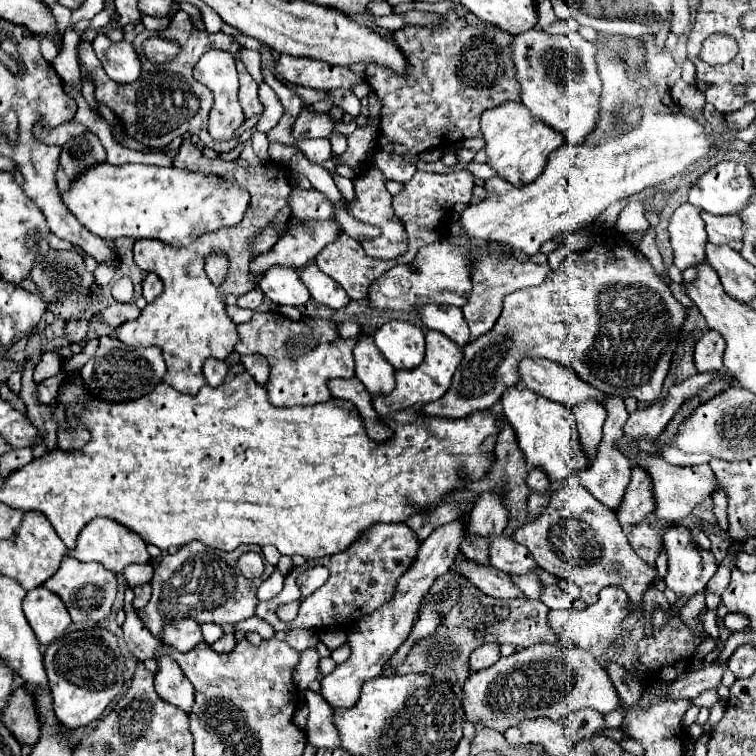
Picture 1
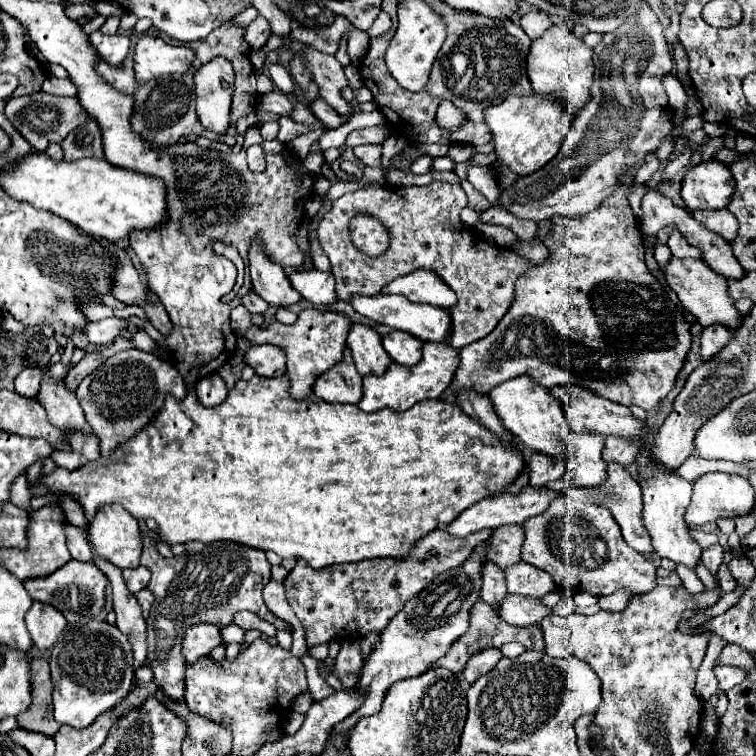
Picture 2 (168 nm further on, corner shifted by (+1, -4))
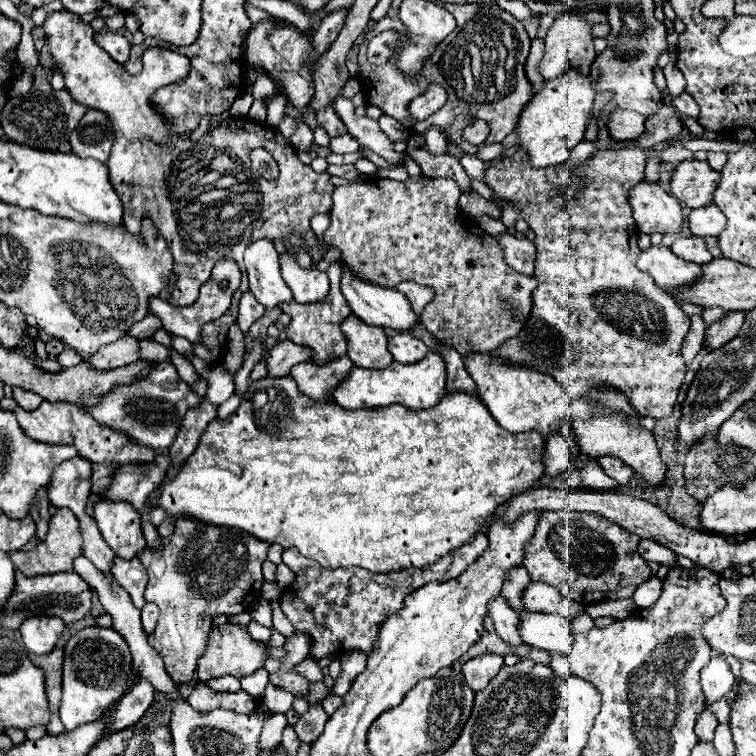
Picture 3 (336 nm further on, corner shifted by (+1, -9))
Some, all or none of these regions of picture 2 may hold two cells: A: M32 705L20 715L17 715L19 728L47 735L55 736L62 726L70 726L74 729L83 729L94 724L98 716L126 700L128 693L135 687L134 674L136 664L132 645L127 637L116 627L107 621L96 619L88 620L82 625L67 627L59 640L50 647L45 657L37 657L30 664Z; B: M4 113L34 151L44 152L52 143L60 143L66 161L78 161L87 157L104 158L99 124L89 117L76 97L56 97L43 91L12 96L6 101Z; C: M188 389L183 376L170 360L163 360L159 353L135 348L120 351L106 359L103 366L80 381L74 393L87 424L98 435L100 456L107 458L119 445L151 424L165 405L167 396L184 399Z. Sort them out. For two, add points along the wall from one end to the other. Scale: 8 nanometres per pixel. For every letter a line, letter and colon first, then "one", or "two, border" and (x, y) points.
A: two, border (47, 656), (53, 686), (51, 694), (53, 717), (61, 726)
B: two, border (89, 117), (79, 124), (60, 144)
C: one

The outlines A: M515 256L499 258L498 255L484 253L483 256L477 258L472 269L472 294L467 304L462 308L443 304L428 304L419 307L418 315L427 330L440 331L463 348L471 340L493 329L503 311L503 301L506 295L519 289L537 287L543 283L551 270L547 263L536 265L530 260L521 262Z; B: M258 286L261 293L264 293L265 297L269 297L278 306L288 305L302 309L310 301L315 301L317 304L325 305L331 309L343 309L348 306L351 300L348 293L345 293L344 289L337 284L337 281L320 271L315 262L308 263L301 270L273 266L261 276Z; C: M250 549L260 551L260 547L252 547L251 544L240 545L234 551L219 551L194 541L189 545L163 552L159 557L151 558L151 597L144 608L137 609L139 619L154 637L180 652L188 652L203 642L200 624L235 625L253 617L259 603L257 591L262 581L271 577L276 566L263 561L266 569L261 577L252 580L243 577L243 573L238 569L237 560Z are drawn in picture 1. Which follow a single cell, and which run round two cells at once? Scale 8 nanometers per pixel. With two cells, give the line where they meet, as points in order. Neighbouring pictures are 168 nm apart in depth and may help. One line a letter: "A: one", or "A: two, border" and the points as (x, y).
A: two, border (462, 308), (461, 313), (469, 329), (471, 339)
B: two, border (299, 270), (298, 276), (300, 281), (309, 292), (312, 300)
C: two, border (199, 624), (193, 618), (171, 619), (161, 628), (161, 639)

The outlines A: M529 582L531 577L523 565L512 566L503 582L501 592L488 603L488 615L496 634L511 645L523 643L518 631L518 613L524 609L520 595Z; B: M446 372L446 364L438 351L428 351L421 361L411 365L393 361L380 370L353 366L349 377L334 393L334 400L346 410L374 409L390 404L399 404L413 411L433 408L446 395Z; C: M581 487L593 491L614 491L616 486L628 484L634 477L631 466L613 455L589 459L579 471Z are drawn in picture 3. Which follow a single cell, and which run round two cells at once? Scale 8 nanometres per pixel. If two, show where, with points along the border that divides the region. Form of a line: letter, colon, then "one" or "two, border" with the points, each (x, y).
A: two, border (501, 593), (508, 603), (517, 613)
B: one
C: two, border (597, 459), (596, 461), (600, 467), (618, 484)

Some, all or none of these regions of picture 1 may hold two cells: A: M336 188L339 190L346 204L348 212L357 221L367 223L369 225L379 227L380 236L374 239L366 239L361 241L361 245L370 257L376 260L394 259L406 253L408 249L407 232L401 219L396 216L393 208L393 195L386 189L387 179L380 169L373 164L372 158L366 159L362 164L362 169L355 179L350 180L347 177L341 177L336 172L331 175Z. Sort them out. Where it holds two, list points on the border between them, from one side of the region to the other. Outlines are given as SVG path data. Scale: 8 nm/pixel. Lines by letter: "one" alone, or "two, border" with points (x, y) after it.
A: two, border (353, 181), (355, 199), (348, 206)

